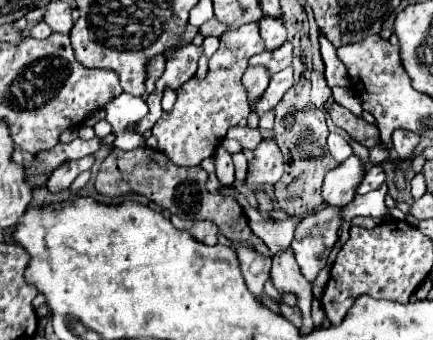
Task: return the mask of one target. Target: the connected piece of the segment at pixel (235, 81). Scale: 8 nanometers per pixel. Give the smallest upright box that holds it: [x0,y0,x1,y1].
[152,22,264,166]

